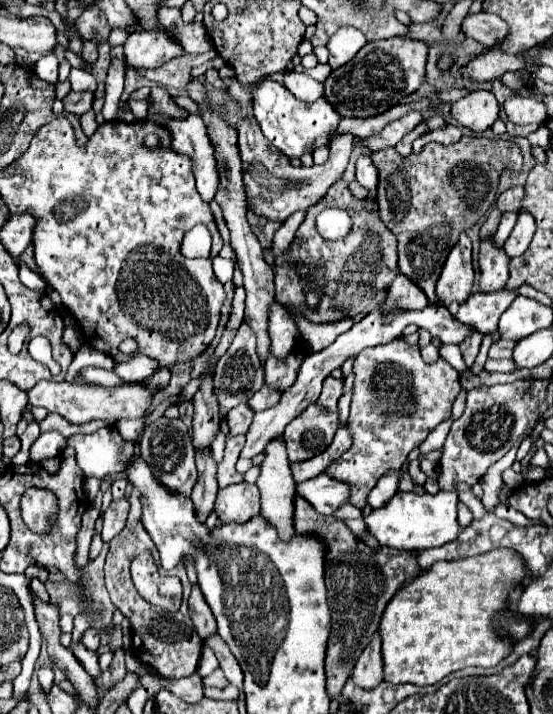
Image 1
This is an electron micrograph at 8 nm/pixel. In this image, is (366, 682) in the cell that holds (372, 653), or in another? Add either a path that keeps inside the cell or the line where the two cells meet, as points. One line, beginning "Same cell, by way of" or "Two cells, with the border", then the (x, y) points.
Same cell, by way of (370, 668)

